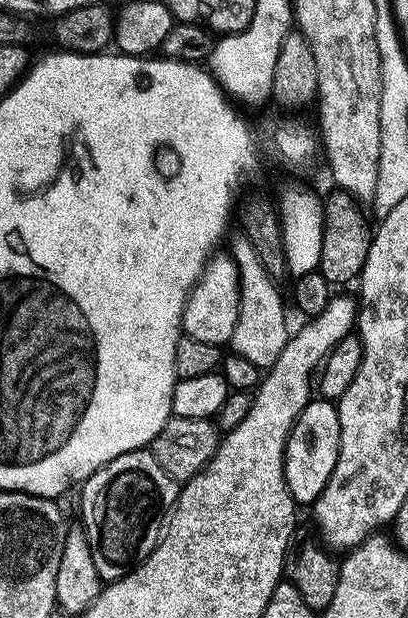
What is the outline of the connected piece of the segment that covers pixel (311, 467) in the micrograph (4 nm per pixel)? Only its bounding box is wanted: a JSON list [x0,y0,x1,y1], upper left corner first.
[284,398,340,505]

